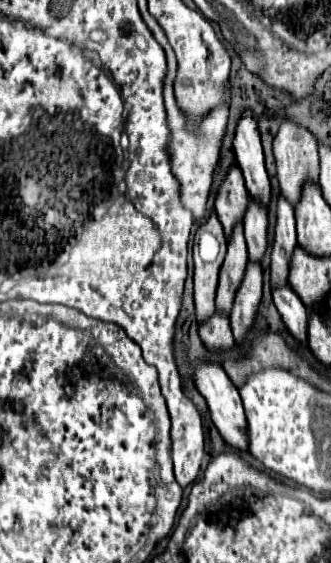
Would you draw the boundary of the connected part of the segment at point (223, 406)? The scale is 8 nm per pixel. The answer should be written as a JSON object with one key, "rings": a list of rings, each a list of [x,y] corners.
{"rings":[[[192,361],[192,367],[194,367],[194,381],[196,381],[196,387],[198,391],[204,395],[204,399],[208,401],[208,407],[210,407],[210,415],[212,415],[212,421],[216,425],[216,429],[220,431],[222,439],[238,449],[238,451],[248,451],[248,437],[246,437],[246,415],[244,415],[244,409],[242,409],[242,399],[238,395],[238,389],[234,387],[234,383],[230,381],[230,377],[226,375],[226,371],[216,365],[216,363],[200,363],[200,361]]]}

